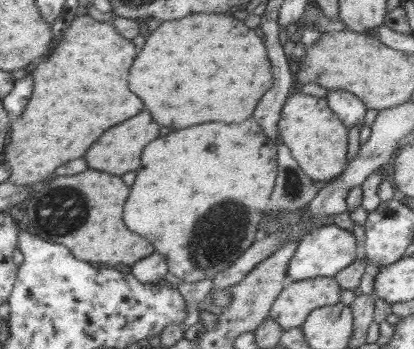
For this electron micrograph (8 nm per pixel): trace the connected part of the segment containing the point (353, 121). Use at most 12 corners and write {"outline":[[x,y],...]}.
{"outline":[[329,89],[329,108],[348,129],[363,124],[366,106],[355,94]]}

